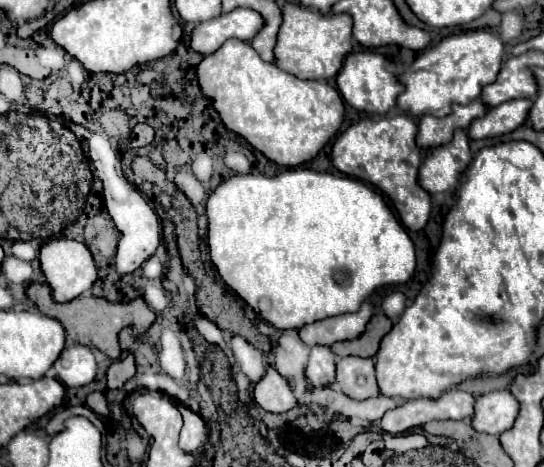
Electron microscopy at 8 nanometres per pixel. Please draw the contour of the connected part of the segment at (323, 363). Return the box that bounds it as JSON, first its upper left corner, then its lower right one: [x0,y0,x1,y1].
[306,345,336,387]

